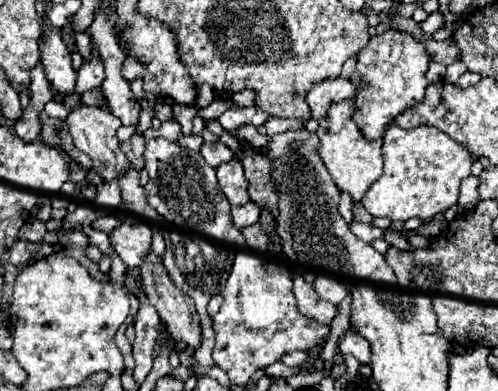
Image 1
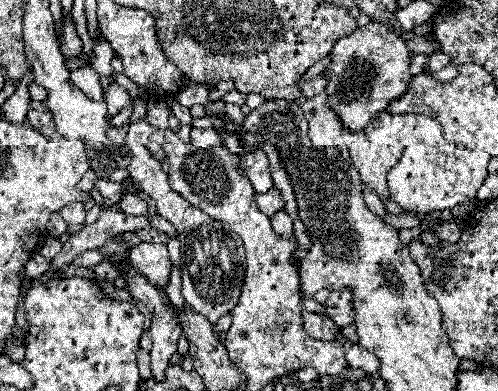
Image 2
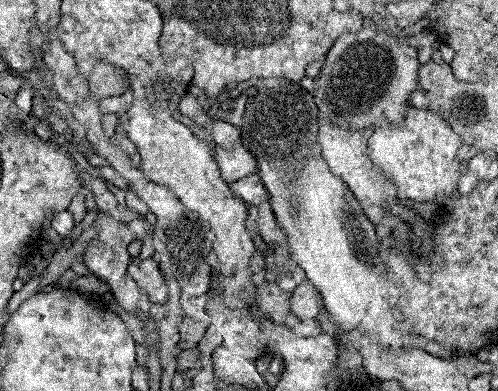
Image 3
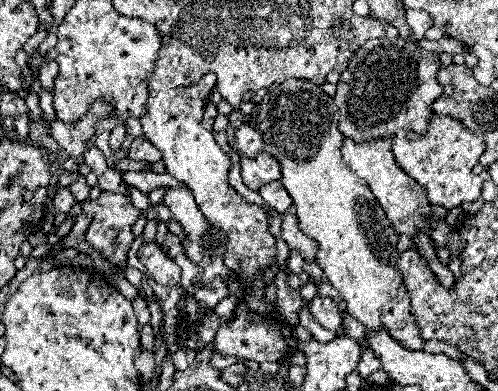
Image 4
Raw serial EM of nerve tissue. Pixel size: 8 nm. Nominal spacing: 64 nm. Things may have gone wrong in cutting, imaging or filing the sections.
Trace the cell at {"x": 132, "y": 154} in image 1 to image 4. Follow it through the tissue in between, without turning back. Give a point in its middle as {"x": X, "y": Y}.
{"x": 140, "y": 150}

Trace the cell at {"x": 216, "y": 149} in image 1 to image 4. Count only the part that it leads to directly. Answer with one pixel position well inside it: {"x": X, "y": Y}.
{"x": 249, "y": 140}

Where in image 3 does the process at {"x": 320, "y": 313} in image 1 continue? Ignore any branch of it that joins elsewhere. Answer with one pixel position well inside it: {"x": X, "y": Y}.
{"x": 275, "y": 304}

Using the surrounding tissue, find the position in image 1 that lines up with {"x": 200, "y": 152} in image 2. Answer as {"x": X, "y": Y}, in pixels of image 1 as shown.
{"x": 179, "y": 166}

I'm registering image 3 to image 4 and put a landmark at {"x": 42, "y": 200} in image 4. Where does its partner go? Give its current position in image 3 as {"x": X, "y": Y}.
{"x": 40, "y": 221}

